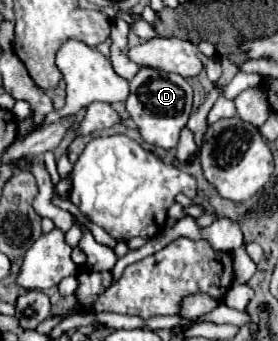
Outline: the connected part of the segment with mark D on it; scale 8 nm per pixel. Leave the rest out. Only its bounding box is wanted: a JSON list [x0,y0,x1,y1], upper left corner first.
[127,66,193,148]

